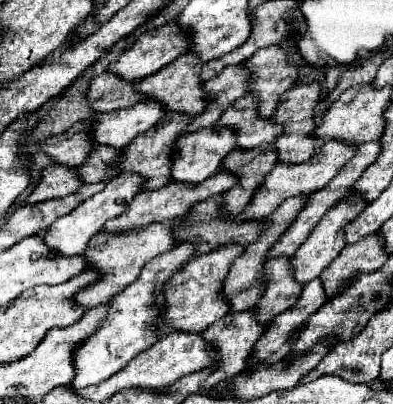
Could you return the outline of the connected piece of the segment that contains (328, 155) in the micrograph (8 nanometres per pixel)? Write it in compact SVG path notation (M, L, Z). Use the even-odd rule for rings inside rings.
M326 141L314 155L310 161L302 163L302 165L274 165L274 169L264 177L264 181L260 183L260 187L256 189L254 197L250 199L250 203L246 205L246 209L236 217L238 221L256 221L260 217L270 215L282 201L286 201L288 197L300 197L300 195L310 195L318 189L322 189L322 185L326 185L330 181L330 177L334 177L334 173L338 173L338 169L354 155L352 145L342 145L340 141Z

